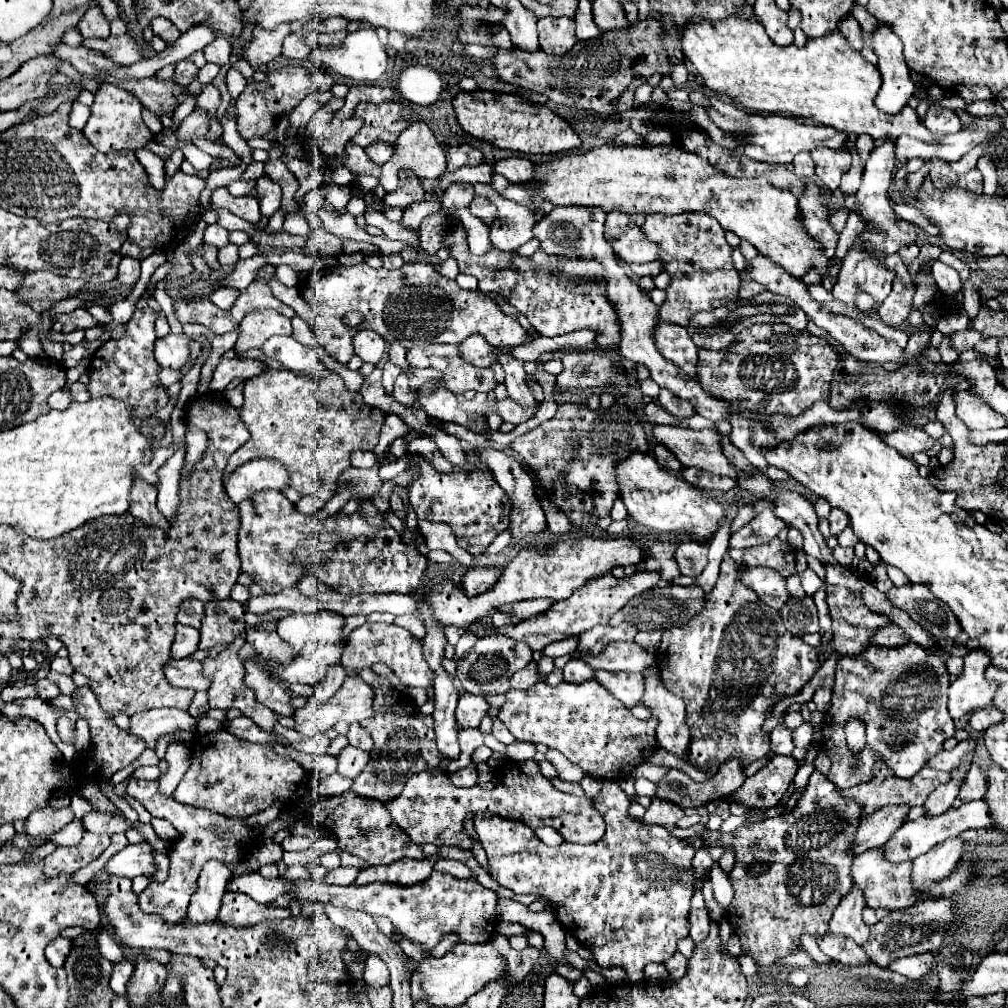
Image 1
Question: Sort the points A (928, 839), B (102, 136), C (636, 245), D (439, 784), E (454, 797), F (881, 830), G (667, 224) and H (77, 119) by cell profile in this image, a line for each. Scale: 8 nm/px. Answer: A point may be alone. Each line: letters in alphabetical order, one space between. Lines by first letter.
A
B
C
D E
F
G
H

